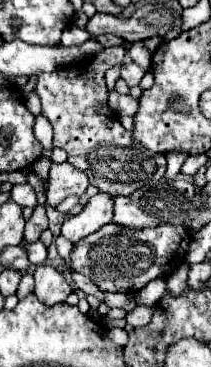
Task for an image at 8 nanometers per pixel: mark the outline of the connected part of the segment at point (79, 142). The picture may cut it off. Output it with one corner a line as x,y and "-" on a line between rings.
112,46
94,56
94,62
78,62
78,68
42,72
36,76
34,88
42,102
42,116
46,116
54,128
54,146
68,152
68,162
86,172
92,186
112,196
128,196
138,188
154,186
166,170
166,158
132,142
132,134
122,128
118,116
114,116
108,106
104,74
108,68
124,62
124,52
124,46

